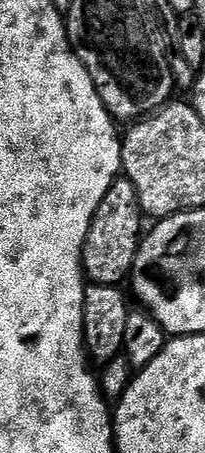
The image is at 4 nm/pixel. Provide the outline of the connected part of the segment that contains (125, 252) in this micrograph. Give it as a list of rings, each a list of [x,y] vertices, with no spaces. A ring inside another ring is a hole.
[[[118,179],[103,195],[99,211],[95,211],[81,252],[81,264],[86,278],[94,285],[121,285],[130,280],[137,251],[143,240],[143,214],[139,195],[128,179]]]

